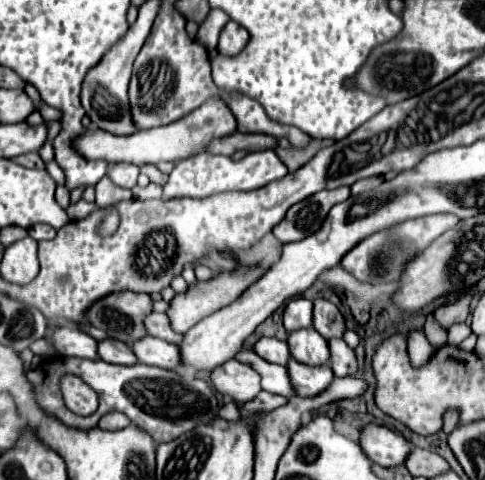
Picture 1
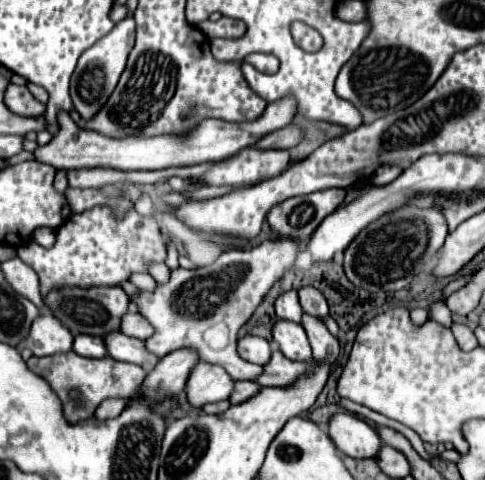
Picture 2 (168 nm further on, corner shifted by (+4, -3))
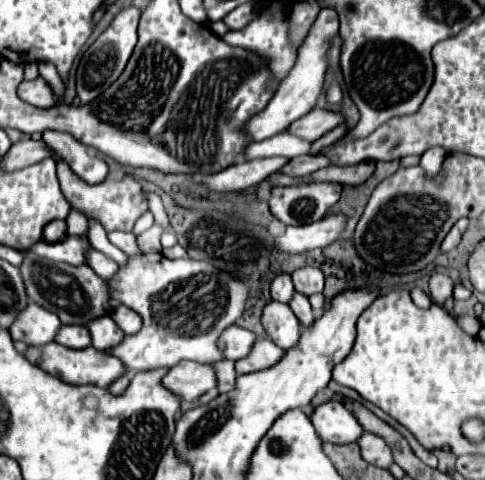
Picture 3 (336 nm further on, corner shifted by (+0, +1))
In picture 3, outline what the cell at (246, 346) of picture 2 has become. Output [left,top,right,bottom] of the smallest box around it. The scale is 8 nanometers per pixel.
[218,326,256,360]

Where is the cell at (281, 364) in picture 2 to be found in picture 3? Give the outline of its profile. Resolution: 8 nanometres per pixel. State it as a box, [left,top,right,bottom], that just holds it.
[236,338,284,374]

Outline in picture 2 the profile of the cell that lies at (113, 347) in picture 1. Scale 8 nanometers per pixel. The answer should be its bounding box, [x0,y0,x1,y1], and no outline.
[74,334,108,358]

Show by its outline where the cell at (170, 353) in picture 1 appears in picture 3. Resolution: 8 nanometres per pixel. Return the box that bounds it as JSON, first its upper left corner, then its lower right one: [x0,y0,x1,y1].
[86,314,124,350]

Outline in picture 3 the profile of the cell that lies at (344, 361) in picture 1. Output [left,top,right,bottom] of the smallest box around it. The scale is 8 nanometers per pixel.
[288,292,314,326]

